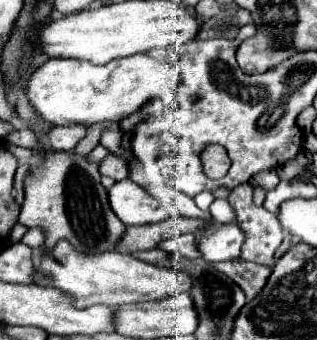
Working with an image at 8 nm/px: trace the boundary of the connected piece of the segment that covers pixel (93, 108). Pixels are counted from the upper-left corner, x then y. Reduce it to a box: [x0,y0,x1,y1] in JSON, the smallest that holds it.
[26,54,180,126]

